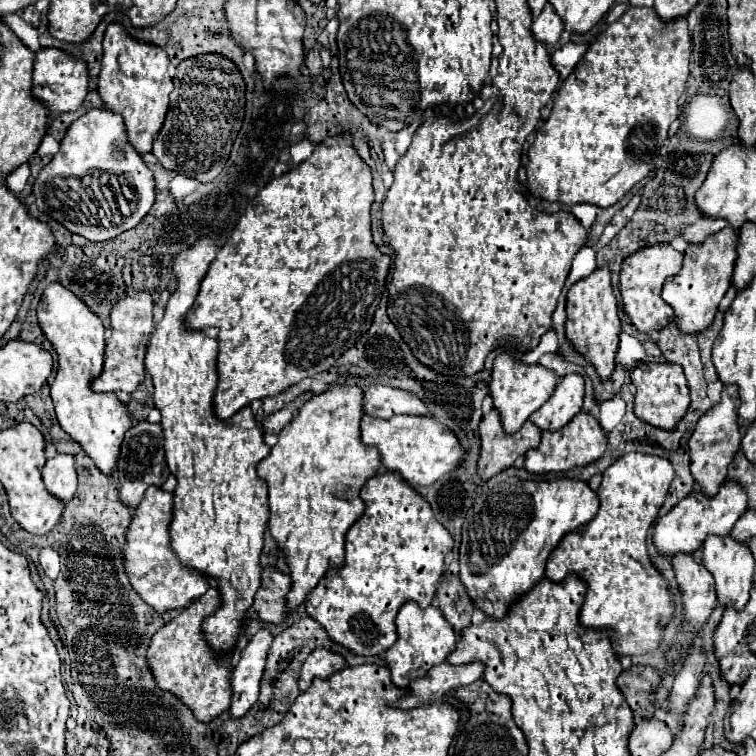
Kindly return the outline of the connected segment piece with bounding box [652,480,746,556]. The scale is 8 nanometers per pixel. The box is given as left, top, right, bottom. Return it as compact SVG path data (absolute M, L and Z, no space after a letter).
M726 480L716 496L706 496L704 492L694 492L680 500L666 516L662 516L654 528L654 544L662 554L676 554L676 552L694 552L702 546L708 534L730 534L736 520L746 512L746 492L734 484L734 480Z

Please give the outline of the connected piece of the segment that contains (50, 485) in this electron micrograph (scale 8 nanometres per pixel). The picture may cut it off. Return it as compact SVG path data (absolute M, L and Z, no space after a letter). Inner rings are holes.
M56 454L42 468L42 478L50 494L68 502L76 494L76 460L70 454Z

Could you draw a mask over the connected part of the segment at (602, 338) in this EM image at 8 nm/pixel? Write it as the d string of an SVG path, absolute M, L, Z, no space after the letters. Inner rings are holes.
M608 266L594 270L590 276L574 282L566 296L566 336L598 370L600 378L608 378L614 370L614 358L618 348L620 318L618 318L618 300L612 290L612 274Z

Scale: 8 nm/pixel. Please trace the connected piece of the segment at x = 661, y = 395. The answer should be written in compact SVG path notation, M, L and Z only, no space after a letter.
M642 362L632 370L630 378L632 384L636 386L636 396L634 396L636 416L656 428L676 428L678 420L686 414L690 406L688 382L684 378L684 372L670 362Z

